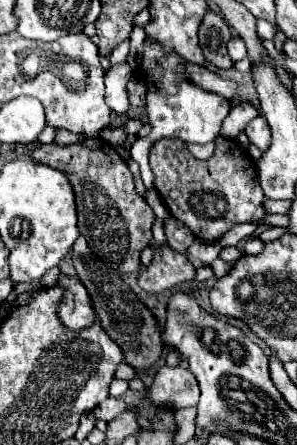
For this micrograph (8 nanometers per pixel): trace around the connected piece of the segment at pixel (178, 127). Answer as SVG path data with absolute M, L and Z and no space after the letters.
M144 40L144 54L138 66L138 76L146 84L146 112L148 122L152 124L152 132L146 138L140 138L132 144L130 156L140 166L140 176L146 190L154 190L154 174L148 164L148 150L152 142L158 138L180 138L186 144L206 144L212 142L220 134L222 120L230 112L230 100L218 96L214 92L202 92L202 88L194 88L190 80L182 80L178 76L178 64L188 64L178 56L178 52L166 52L158 40Z

